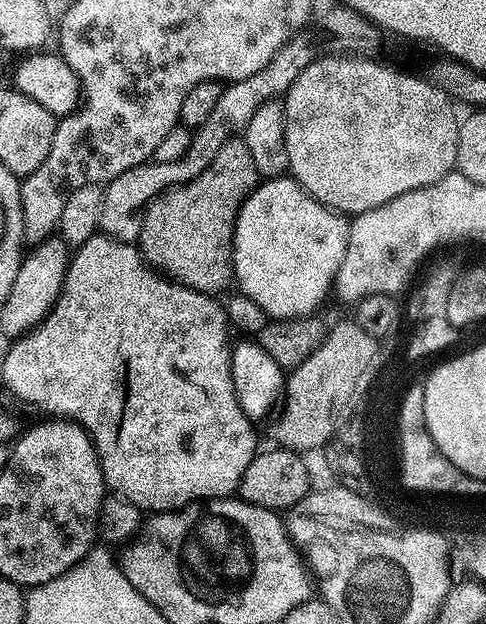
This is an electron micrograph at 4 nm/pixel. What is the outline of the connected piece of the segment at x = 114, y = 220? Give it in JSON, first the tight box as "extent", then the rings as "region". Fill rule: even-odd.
{"extent":[100,33,318,241],"region":[[[311,33],[286,47],[272,63],[266,65],[259,73],[253,73],[251,77],[244,78],[243,81],[228,84],[222,90],[214,111],[207,116],[207,121],[203,121],[203,125],[192,132],[191,145],[187,149],[187,153],[183,153],[183,157],[179,157],[179,161],[142,163],[140,167],[127,169],[127,173],[110,179],[108,183],[104,184],[105,196],[103,197],[100,230],[104,234],[122,241],[129,241],[140,236],[142,212],[152,203],[156,195],[161,195],[164,191],[169,191],[184,183],[195,181],[195,177],[199,177],[199,173],[203,173],[207,169],[207,165],[211,165],[211,161],[215,161],[215,153],[219,153],[219,149],[223,149],[223,145],[227,145],[229,139],[240,136],[244,132],[246,125],[251,121],[251,116],[255,114],[255,109],[259,109],[259,105],[277,99],[282,94],[283,88],[288,89],[295,81],[297,74],[308,63],[314,63],[318,59],[318,55],[313,52],[313,47],[308,41],[311,41]]]}

